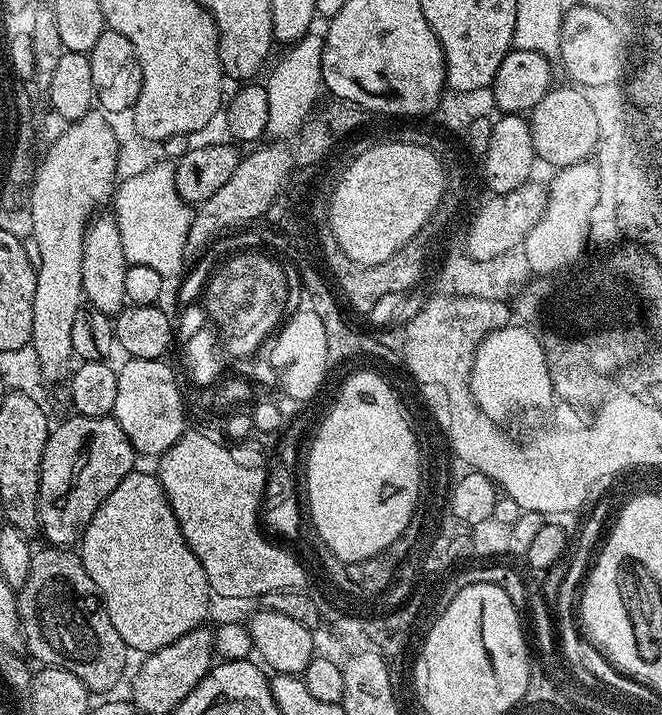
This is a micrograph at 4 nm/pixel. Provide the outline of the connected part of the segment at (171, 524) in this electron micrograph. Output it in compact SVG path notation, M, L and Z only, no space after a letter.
M134 470L98 506L78 540L78 555L86 566L86 574L94 582L114 630L133 653L147 654L170 646L190 630L201 627L208 616L210 591L206 570L190 550L180 529L178 518L170 506L159 475Z

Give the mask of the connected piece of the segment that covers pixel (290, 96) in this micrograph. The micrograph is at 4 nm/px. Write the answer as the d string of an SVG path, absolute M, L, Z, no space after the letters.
M313 30L301 40L287 49L288 52L272 68L272 73L266 79L268 93L266 99L270 102L270 122L266 122L265 137L272 142L287 141L287 136L295 137L300 128L300 122L313 115L317 107L316 99L322 93L322 54L324 53L324 36Z

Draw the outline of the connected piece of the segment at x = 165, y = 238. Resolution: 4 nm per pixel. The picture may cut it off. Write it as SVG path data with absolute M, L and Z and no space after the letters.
M158 162L142 174L125 177L115 189L113 204L112 212L129 264L150 266L164 276L181 275L194 212L177 192L175 167Z

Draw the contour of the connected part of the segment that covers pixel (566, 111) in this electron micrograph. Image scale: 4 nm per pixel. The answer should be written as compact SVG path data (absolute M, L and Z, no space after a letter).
M553 86L548 89L548 93L533 106L530 113L530 123L532 126L532 141L537 157L548 164L553 164L553 169L568 168L571 164L581 164L589 159L595 152L600 140L599 122L601 117L596 114L597 105L586 101L579 88L573 88L571 92L565 92L561 86Z

